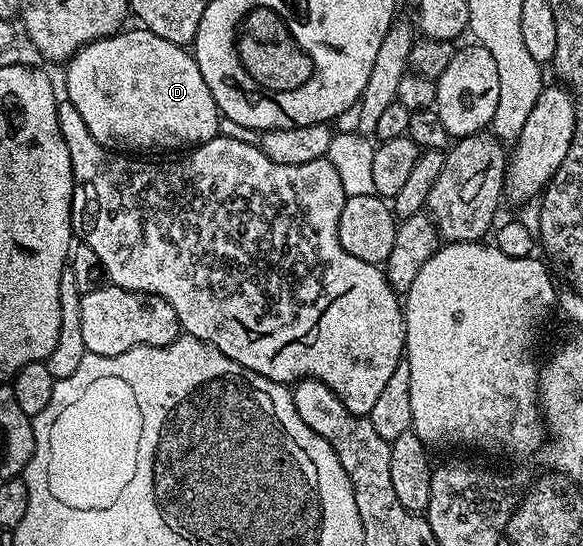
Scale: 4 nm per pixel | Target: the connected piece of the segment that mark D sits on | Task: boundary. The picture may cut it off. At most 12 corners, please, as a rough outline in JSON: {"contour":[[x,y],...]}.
{"contour":[[144,26],[82,44],[91,138],[192,150],[223,124],[196,59]]}

